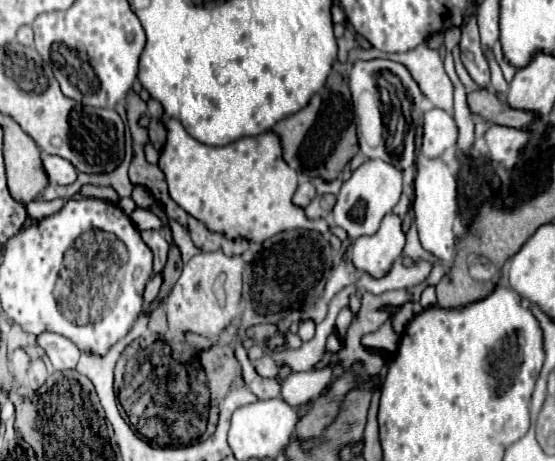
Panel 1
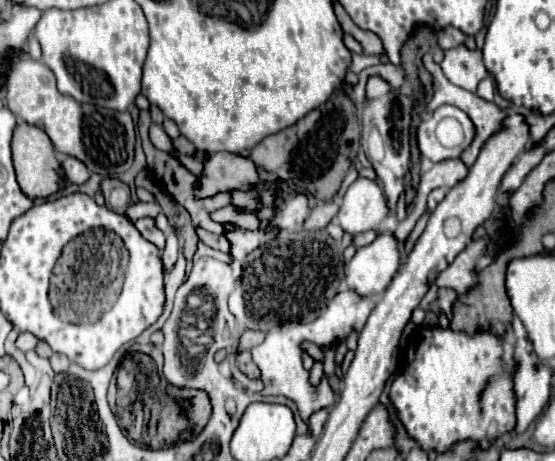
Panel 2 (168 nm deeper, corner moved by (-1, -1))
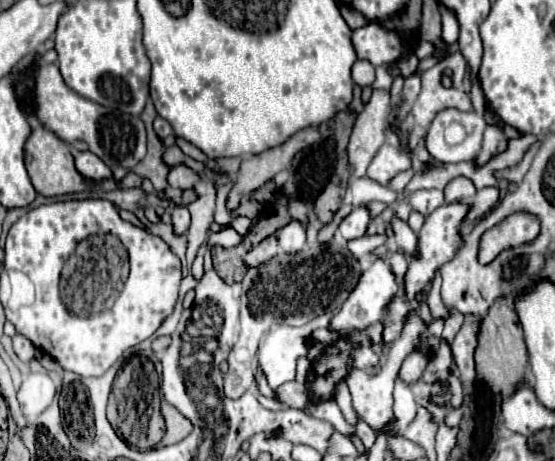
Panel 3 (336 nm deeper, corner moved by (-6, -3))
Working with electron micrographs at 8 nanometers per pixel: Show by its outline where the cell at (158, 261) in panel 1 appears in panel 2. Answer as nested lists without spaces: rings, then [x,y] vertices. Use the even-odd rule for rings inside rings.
[[[139,218],[139,220],[135,222],[135,226],[137,226],[137,230],[139,230],[149,242],[153,242],[159,250],[165,248],[165,234],[155,226],[155,220],[153,220],[153,218]]]

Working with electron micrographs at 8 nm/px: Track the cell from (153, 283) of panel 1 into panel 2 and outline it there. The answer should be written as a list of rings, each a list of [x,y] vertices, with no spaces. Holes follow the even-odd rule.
[[[171,230],[169,236],[167,236],[167,246],[163,250],[163,266],[165,266],[165,272],[169,272],[175,264],[179,256],[179,238],[177,238],[177,232]]]

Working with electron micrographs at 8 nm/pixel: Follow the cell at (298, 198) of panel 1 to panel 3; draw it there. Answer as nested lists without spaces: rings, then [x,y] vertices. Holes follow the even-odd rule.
[[[290,220],[284,228],[280,228],[276,232],[276,236],[278,236],[278,242],[284,252],[302,250],[306,244],[306,228],[300,220]]]

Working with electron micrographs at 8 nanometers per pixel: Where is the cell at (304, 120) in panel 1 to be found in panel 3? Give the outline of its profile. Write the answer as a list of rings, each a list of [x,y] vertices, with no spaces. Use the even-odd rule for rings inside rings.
[[[310,126],[310,128],[304,128],[304,130],[296,132],[294,136],[290,136],[280,146],[274,146],[270,150],[264,150],[260,154],[244,158],[242,168],[240,168],[240,178],[228,194],[230,210],[238,206],[240,198],[252,196],[252,192],[256,188],[266,184],[268,180],[272,180],[278,172],[286,170],[290,166],[292,158],[296,156],[296,152],[300,152],[306,146],[318,142],[318,138],[320,138],[320,130],[316,126]]]

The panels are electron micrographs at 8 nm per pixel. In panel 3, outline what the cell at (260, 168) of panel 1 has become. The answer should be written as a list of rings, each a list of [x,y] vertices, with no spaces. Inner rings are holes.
[[[386,234],[362,236],[362,238],[358,238],[358,240],[350,240],[350,242],[348,242],[348,250],[350,250],[352,254],[362,256],[362,254],[368,254],[370,250],[374,250],[374,248],[382,246],[384,242],[386,242]]]

